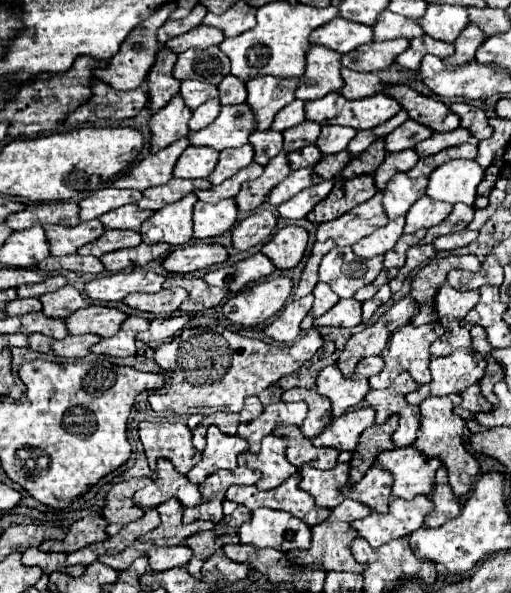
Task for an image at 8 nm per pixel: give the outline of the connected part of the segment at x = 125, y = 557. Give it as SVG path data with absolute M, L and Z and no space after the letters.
M130 546L128 550L124 550L124 552L120 552L120 554L112 554L112 556L104 556L104 558L98 558L98 560L100 560L100 562L104 562L104 564L108 564L110 568L114 568L114 570L122 572L122 570L130 568L132 560L136 560L136 558L138 558L140 554L142 554L142 550L136 550L134 546Z

